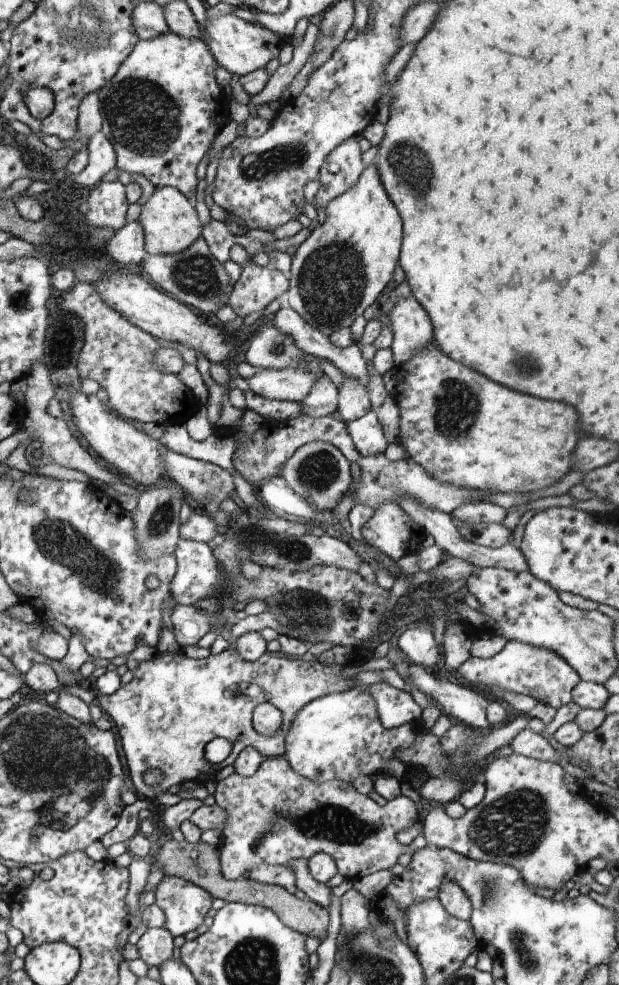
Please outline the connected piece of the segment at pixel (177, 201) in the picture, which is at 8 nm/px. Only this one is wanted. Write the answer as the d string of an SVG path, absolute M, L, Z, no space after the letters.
M162 187L153 192L152 197L142 207L139 216L145 232L147 255L176 254L190 248L202 235L202 222L194 209L194 204L177 188Z

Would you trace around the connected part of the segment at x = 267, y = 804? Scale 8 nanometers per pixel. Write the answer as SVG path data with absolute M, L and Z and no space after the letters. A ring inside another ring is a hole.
M284 756L265 758L252 776L240 776L235 772L216 783L215 804L227 814L219 845L221 872L227 880L239 879L247 870L262 863L286 865L295 856L308 860L318 851L332 855L337 872L342 876L357 879L382 869L391 869L401 854L412 856L416 852L400 844L396 838L397 832L418 821L419 813L408 798L398 797L385 806L379 806L370 796L358 793L353 784L338 779L315 783L298 774Z

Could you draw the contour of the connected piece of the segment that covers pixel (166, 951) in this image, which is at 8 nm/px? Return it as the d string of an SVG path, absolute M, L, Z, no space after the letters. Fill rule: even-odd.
M147 927L137 942L140 958L149 966L159 968L162 963L173 958L174 939L166 927Z

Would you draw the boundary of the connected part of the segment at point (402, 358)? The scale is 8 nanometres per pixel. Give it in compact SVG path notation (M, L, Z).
M413 296L397 301L388 317L394 330L390 348L396 367L407 363L434 342L431 318Z

